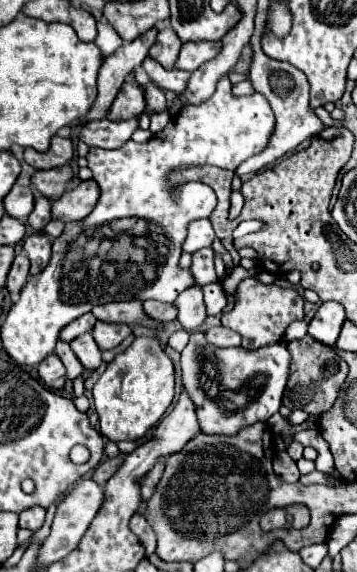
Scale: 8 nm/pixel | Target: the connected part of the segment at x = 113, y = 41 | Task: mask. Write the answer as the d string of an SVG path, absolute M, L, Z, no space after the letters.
M99 19L97 21L97 37L95 37L95 43L99 45L103 57L111 55L115 49L121 47L121 37L117 35L117 31L105 21L105 19Z

